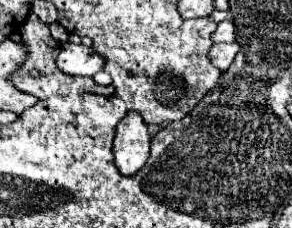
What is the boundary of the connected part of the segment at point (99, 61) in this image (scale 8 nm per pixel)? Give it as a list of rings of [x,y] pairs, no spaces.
[[[64,42],[60,46],[60,54],[56,60],[58,68],[72,76],[94,76],[104,68],[104,58],[96,54],[92,48],[86,48],[82,44]]]

